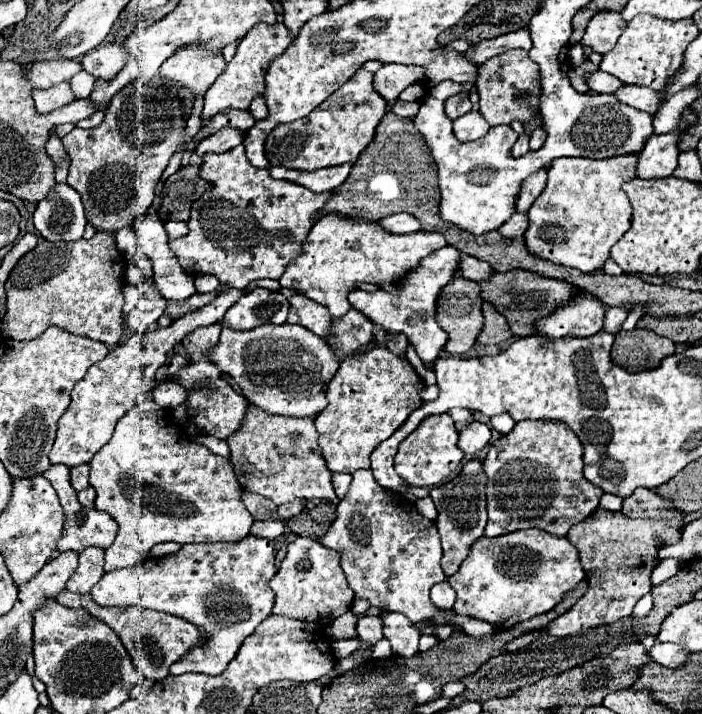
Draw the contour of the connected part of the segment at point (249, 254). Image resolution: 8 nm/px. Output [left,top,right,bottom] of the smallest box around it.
[170,144,332,290]

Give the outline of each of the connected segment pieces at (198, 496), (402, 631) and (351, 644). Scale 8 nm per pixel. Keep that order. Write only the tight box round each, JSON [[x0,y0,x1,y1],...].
[[90,398,254,572],[380,614,422,656],[332,638,360,660]]

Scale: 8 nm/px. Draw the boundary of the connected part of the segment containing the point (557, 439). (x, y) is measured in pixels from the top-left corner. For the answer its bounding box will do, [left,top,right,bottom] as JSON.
[484,420,604,538]

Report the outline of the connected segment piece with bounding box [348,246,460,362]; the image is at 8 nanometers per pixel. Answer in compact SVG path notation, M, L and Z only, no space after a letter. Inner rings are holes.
M444 246L442 250L436 250L436 254L430 254L428 258L424 258L424 262L420 262L420 266L412 270L412 274L404 274L404 280L400 280L398 292L354 290L352 294L348 294L348 300L354 306L354 310L362 312L368 320L382 326L388 334L404 334L410 346L414 346L416 354L422 358L422 362L434 362L446 344L446 332L434 320L436 298L440 290L448 282L452 282L454 272L458 268L458 260L460 260L460 252L454 250L452 246Z

